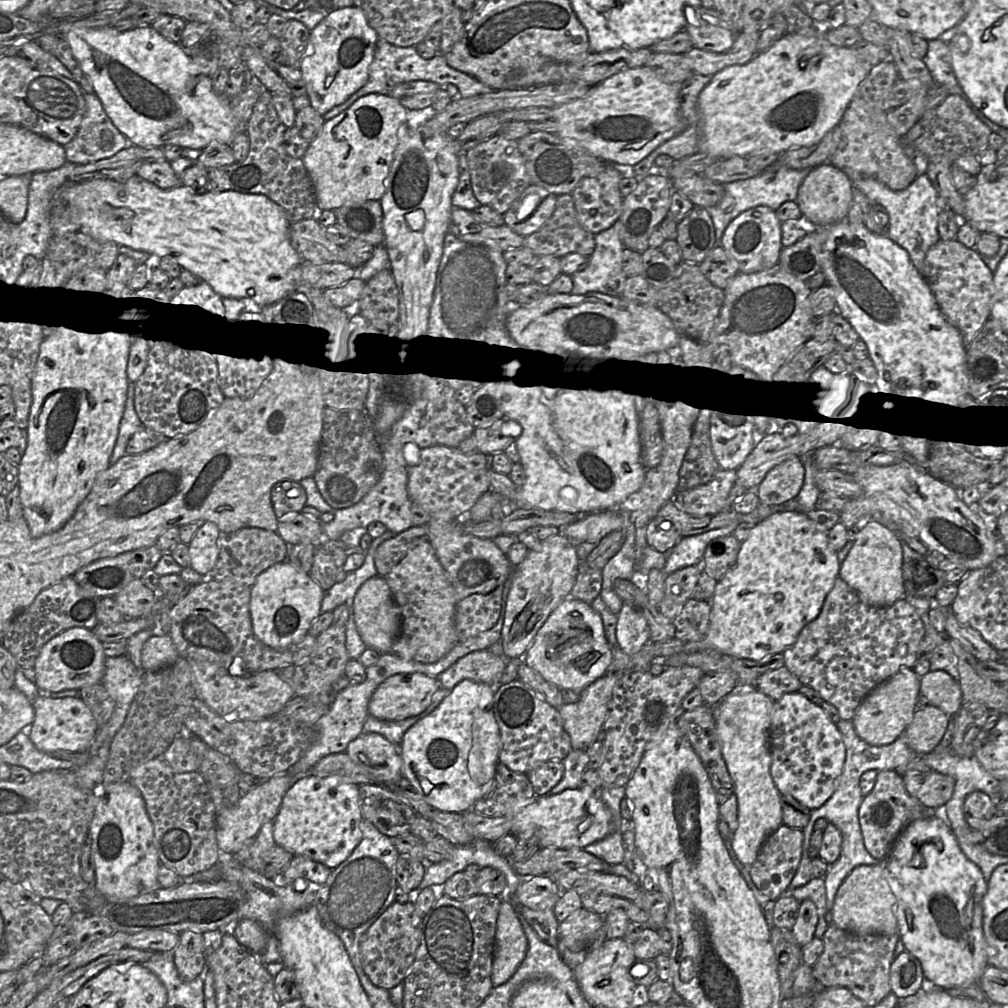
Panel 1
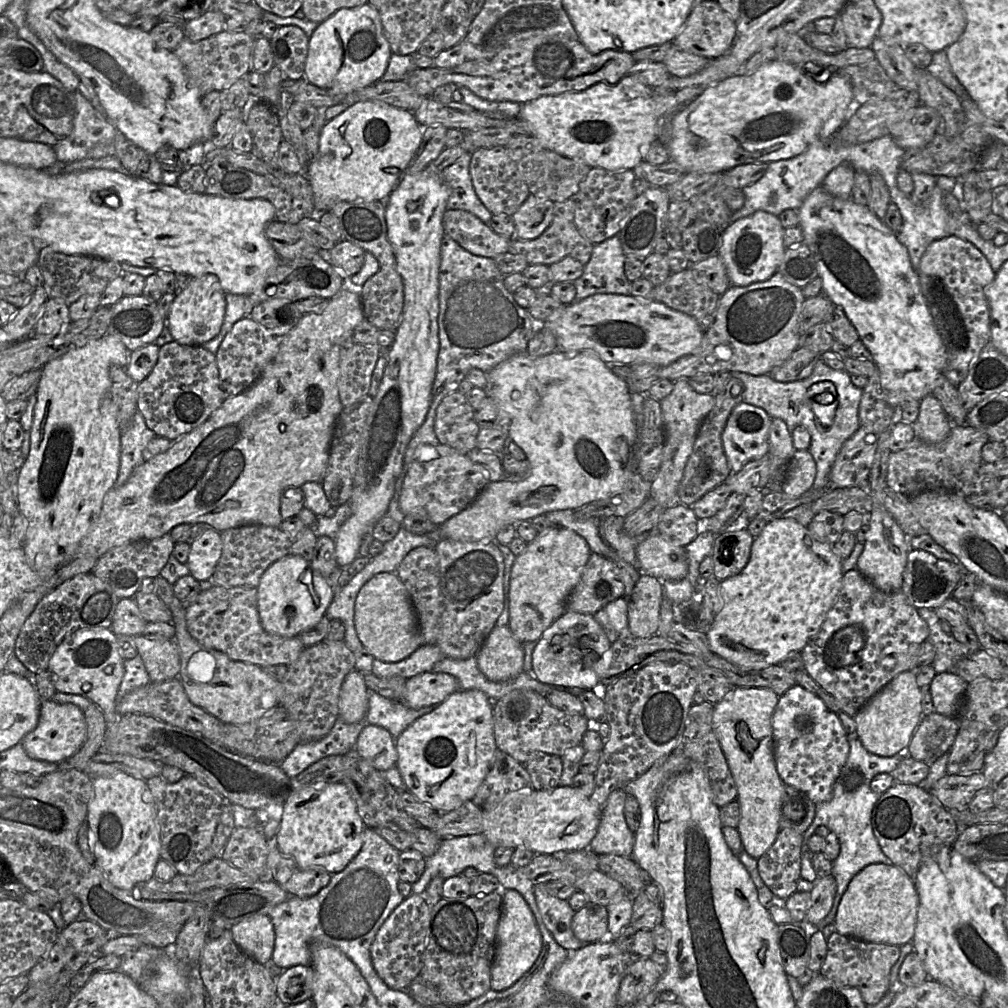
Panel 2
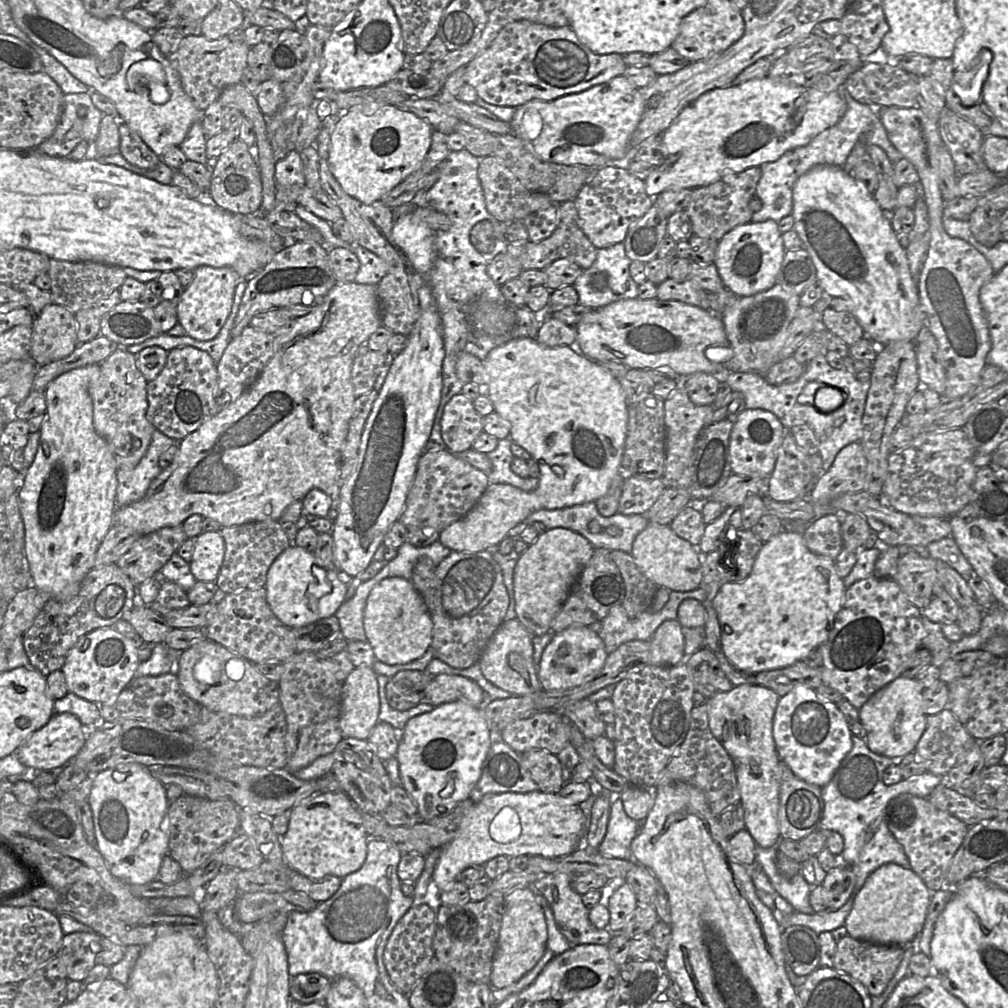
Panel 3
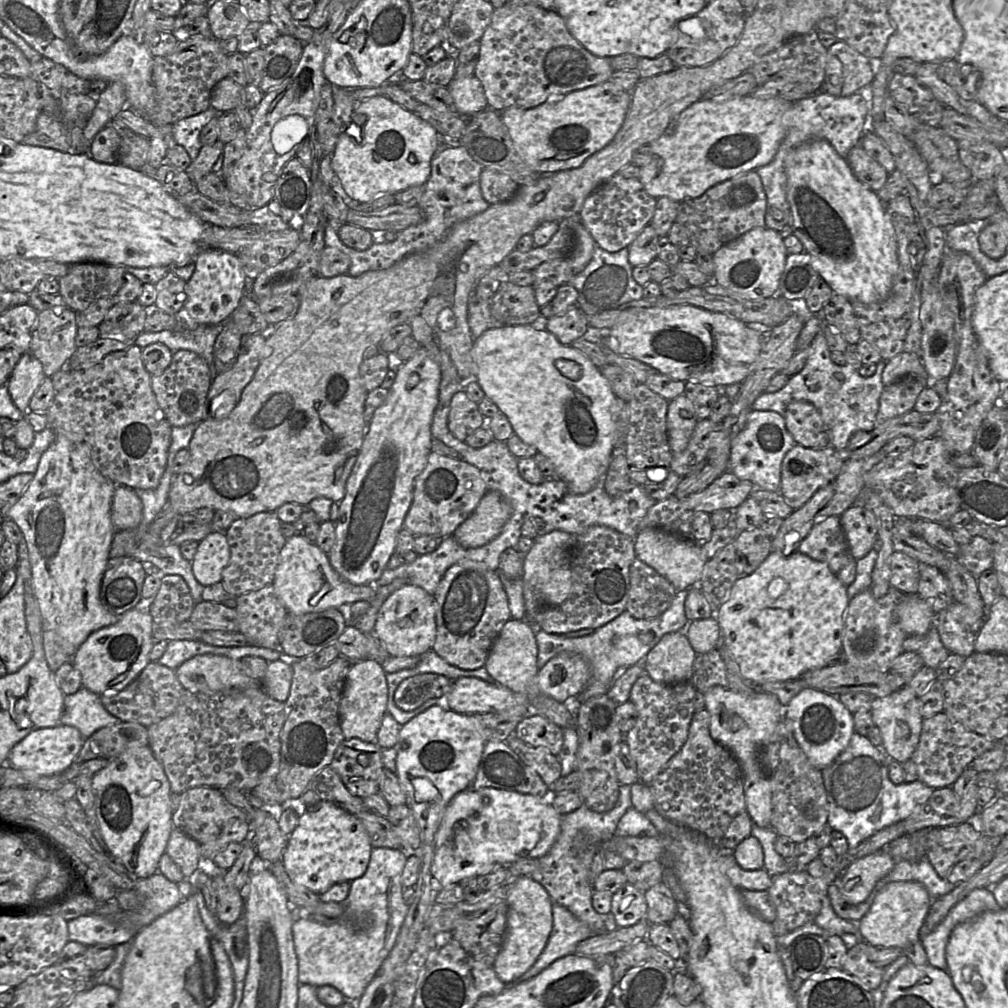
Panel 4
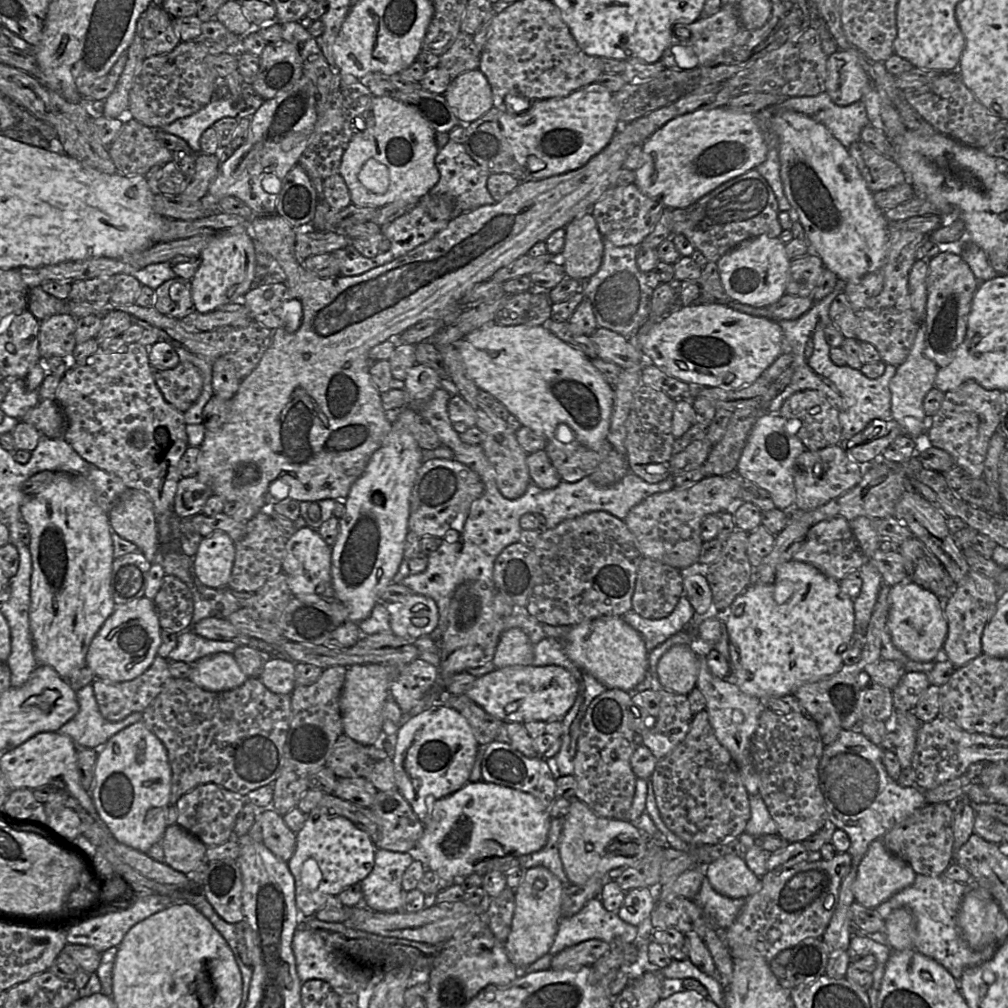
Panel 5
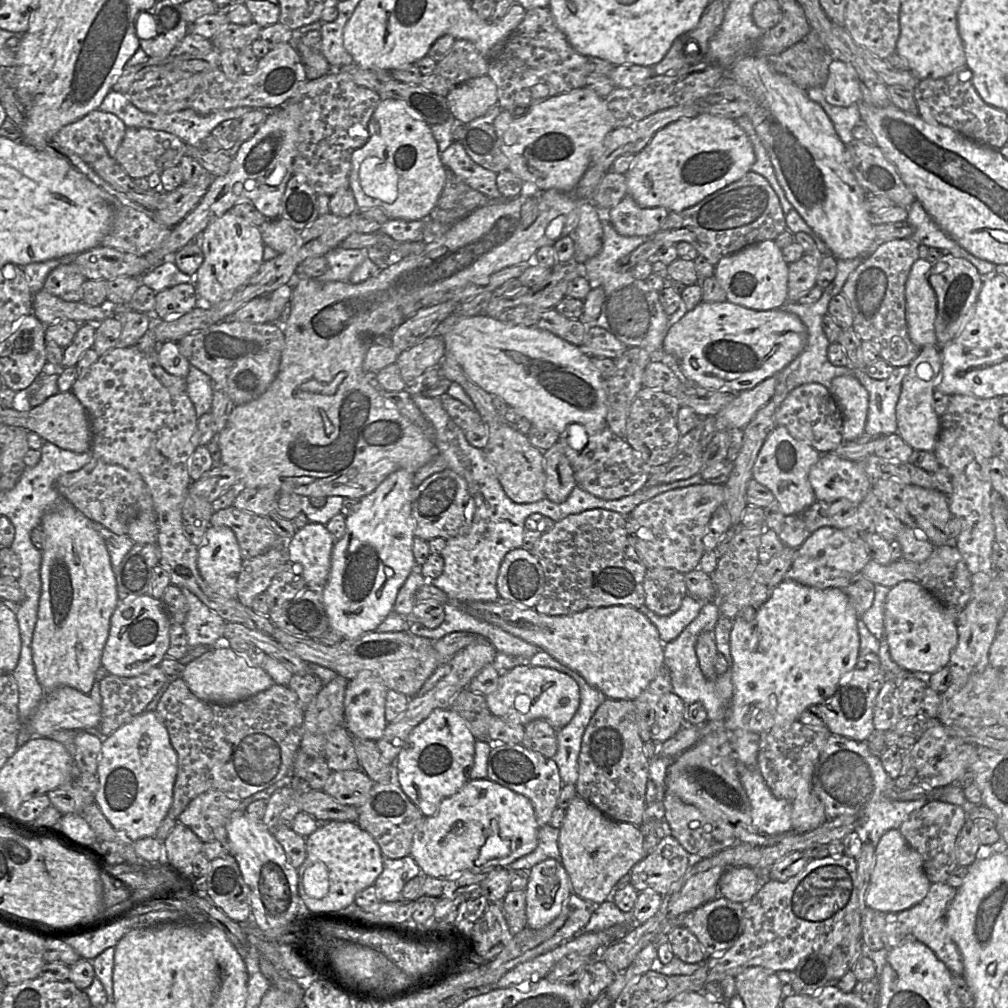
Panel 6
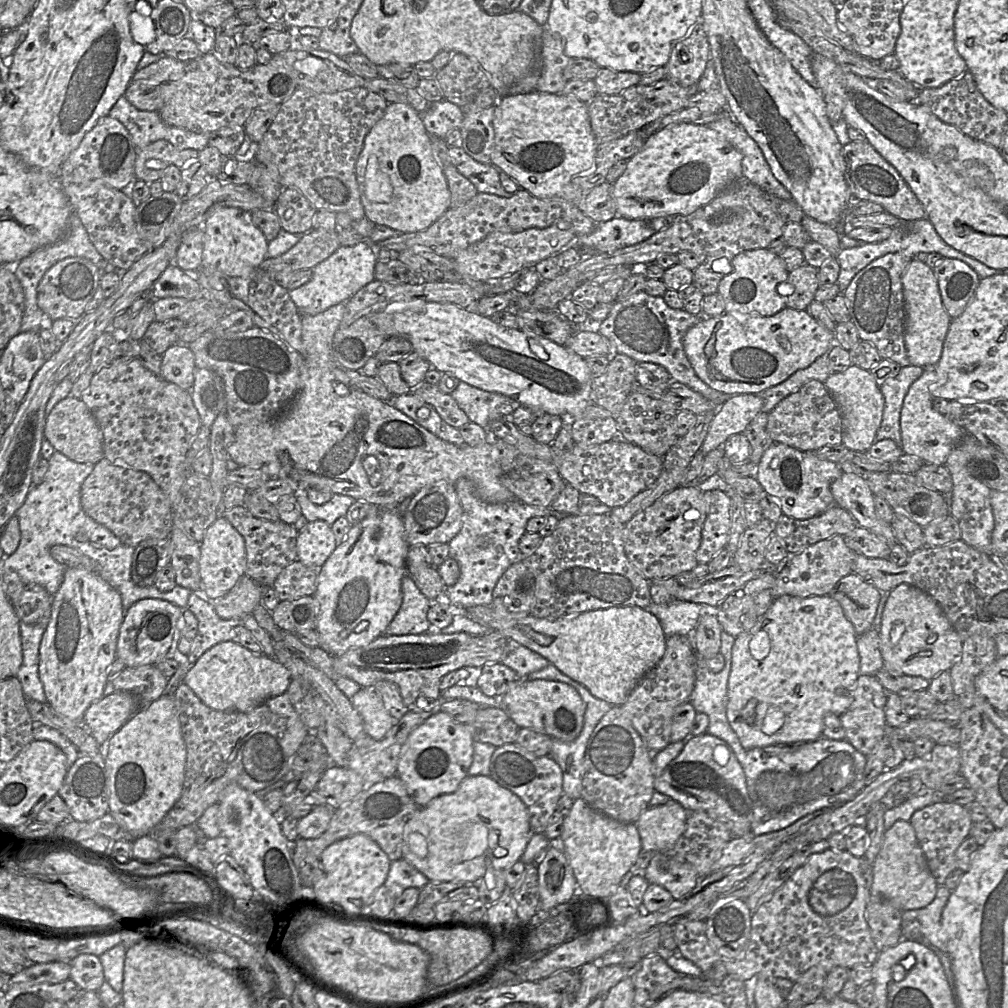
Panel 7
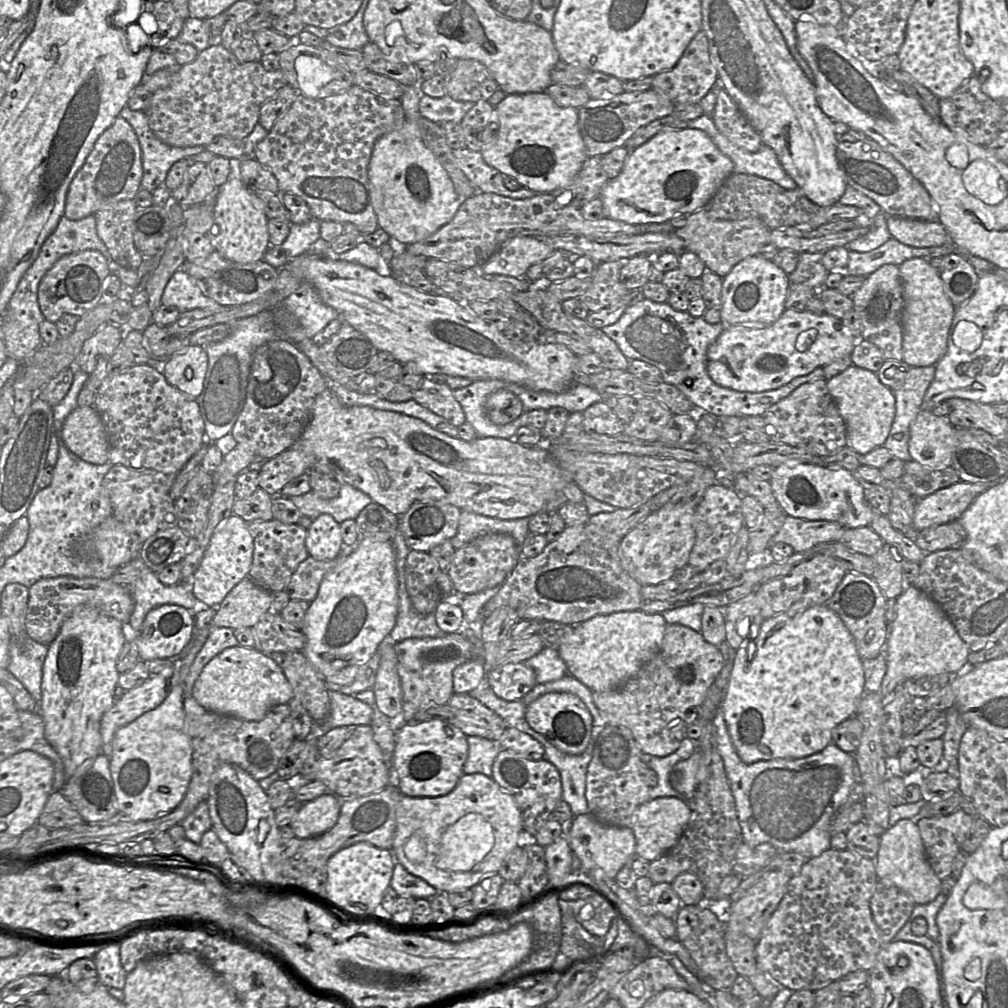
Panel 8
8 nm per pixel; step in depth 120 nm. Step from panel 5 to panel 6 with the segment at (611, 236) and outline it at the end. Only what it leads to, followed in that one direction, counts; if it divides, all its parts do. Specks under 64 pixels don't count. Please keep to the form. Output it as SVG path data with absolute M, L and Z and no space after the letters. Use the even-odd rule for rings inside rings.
M626 195L609 210L609 221L622 236L652 237L664 224L669 213L663 207L643 208Z

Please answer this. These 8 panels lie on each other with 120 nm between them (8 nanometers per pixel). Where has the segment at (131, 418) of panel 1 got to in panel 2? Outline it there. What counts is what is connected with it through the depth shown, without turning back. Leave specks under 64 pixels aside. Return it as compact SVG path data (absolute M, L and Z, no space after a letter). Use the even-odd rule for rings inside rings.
M137 411L126 429L121 431L121 452L115 487L124 485L136 467L142 464L143 451L157 435L148 428L143 415Z

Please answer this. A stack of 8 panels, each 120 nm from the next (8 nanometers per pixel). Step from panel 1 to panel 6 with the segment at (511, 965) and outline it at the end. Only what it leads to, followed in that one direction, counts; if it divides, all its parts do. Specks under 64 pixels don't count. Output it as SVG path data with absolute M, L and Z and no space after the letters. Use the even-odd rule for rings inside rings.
M549 858L534 865L525 889L527 927L539 929L552 922L571 893L568 874L560 861Z

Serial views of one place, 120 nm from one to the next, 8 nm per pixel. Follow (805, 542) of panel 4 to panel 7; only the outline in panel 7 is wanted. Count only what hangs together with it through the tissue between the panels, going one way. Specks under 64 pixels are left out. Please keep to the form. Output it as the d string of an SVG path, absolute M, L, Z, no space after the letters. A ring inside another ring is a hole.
M839 535L819 541L798 554L790 555L786 560L784 567L783 565L775 565L777 568L773 571L776 575L776 584L772 589L773 601L783 595L801 598L829 595L843 577L853 572L855 556L856 553L846 545L844 537Z

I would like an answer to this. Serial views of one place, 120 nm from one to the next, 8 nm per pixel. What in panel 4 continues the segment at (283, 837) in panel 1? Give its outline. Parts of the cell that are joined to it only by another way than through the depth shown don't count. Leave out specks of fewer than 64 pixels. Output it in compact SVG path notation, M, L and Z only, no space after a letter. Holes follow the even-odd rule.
M320 800L299 808L298 823L288 836L281 862L295 884L322 894L338 882L352 882L361 877L367 869L372 848L357 816L331 802Z

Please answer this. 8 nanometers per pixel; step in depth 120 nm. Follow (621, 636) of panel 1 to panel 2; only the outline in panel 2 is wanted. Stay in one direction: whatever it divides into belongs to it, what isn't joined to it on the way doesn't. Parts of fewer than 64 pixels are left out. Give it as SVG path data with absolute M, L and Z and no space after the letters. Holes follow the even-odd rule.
M642 574L631 595L627 597L629 635L648 638L657 633L663 598L662 581Z

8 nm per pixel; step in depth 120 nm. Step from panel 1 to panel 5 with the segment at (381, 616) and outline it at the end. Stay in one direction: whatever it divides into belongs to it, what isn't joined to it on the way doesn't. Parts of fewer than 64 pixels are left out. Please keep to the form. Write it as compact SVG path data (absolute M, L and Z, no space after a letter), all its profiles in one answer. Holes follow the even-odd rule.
M412 593L399 602L386 602L390 615L390 631L404 639L429 635L438 624L439 612L435 601Z

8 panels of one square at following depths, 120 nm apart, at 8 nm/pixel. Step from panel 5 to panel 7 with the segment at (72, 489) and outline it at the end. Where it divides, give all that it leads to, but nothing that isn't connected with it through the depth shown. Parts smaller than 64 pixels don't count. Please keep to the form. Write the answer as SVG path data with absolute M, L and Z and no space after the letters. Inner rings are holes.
M67 567L63 581L53 595L51 616L39 647L39 678L47 703L58 714L83 724L87 708L104 697L107 672L116 656L117 639L124 614L122 600L116 589L90 571Z

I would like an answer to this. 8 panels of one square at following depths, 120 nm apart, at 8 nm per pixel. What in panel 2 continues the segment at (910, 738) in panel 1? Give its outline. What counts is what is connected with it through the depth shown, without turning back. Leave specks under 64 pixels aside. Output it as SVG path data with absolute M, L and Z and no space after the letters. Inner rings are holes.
M936 711L922 716L907 747L907 754L931 765L951 749L958 728L956 717L944 716Z

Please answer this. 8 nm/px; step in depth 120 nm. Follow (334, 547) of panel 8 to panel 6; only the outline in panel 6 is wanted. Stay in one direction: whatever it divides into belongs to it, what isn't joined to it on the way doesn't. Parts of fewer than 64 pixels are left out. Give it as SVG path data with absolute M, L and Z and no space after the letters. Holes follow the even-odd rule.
M311 522L287 541L288 562L299 569L308 588L320 590L326 583L334 543L325 525Z

